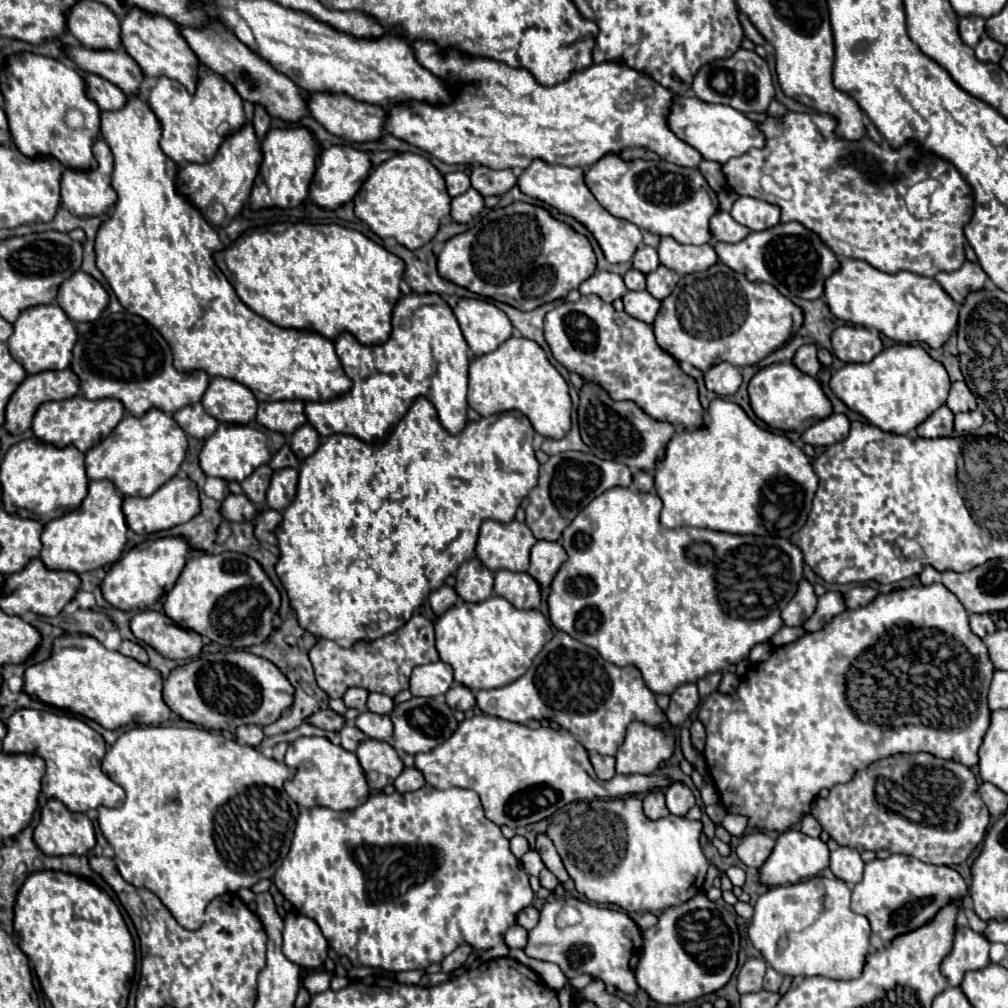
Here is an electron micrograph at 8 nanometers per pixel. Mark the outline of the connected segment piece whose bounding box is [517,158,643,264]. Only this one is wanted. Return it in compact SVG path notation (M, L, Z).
M533 160L517 178L517 186L521 188L521 192L525 192L531 198L543 200L549 206L555 206L559 212L569 214L573 218L577 218L579 222L583 222L593 236L597 238L607 262L615 264L615 262L627 262L633 258L635 250L639 248L643 234L641 228L631 224L629 220L623 218L615 218L611 216L597 200L595 196L589 192L589 188L583 182L583 168L567 168L567 166L551 166L543 160Z

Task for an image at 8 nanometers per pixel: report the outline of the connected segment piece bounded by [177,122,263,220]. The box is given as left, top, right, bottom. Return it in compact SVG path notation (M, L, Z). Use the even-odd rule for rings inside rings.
M245 122L237 132L229 134L221 148L217 150L215 158L207 164L201 166L183 166L179 170L177 182L181 182L181 192L189 196L189 200L199 208L199 210L207 210L211 204L221 204L227 212L229 218L225 220L233 220L233 216L237 216L243 208L243 204L249 200L251 196L251 188L253 188L253 180L259 174L259 166L263 162L263 152L261 152L261 142L259 138L255 138L255 128L251 126L251 122Z

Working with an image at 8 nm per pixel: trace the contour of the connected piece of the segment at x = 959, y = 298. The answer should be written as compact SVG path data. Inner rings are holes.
M965 262L961 270L955 270L951 274L939 272L935 276L935 280L953 298L953 302L963 304L963 298L967 298L967 294L971 294L971 290L983 290L985 288L989 276L983 272L983 268L979 264Z

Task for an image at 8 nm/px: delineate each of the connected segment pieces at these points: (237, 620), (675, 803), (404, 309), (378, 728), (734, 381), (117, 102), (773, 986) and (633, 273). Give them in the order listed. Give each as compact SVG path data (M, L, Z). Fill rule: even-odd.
M201 554L187 560L177 584L165 596L163 612L179 626L193 630L225 648L243 650L265 642L275 630L273 618L281 606L281 594L263 566L245 554Z
M679 780L669 784L669 788L665 790L665 800L667 800L669 812L675 816L685 816L687 810L695 806L695 796L693 796L691 788Z
M409 292L403 294L395 306L393 306L393 332L385 344L377 346L363 346L357 342L357 338L349 332L343 332L339 338L335 338L335 352L347 372L347 376L353 380L353 388L329 402L307 402L305 414L307 420L317 428L321 436L331 434L351 434L361 438L369 444L379 444L383 438L389 436L389 432L395 428L395 424L405 416L409 406L417 396L425 396L439 414L441 424L451 432L457 434L463 430L467 422L467 368L469 368L469 346L461 334L459 322L451 310L451 306L435 292L417 294Z
M363 712L363 714L357 716L355 726L363 734L373 738L373 740L389 742L391 736L393 736L393 724L391 724L389 716L379 716L379 714L373 714L373 712Z
M729 362L715 364L711 370L705 372L705 386L719 396L731 396L741 386L741 372Z
M87 74L85 78L85 94L103 110L119 110L125 104L125 94L111 84L109 80L97 76L97 74Z
M767 968L763 988L765 988L765 990L771 990L771 992L777 992L779 986L781 986L781 982L783 982L783 976L781 976L779 972L775 972L773 968Z
M629 270L625 276L623 276L623 280L625 280L625 286L629 288L629 290L645 290L645 274L643 272L639 272L639 270Z

